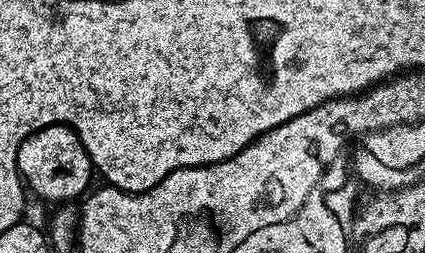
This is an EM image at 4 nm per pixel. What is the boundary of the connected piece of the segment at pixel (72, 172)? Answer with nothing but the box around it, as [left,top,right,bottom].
[17,123,93,205]

